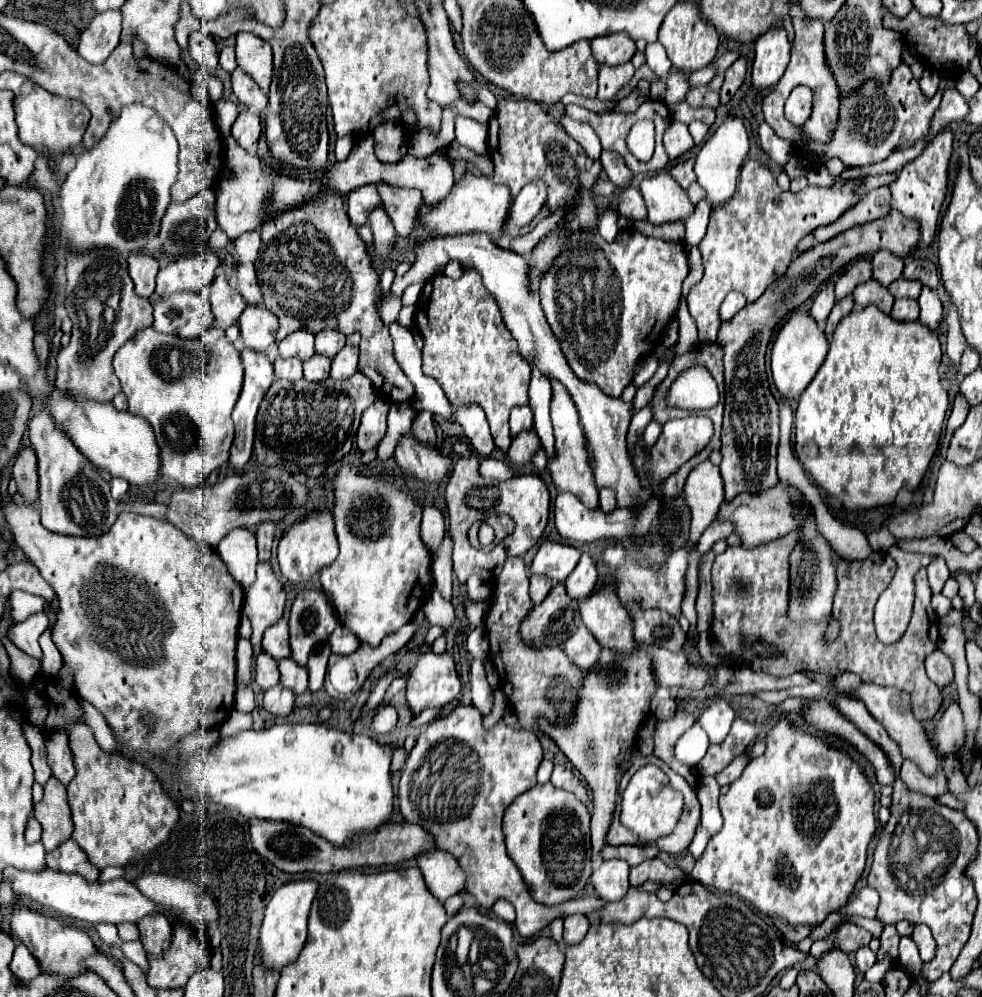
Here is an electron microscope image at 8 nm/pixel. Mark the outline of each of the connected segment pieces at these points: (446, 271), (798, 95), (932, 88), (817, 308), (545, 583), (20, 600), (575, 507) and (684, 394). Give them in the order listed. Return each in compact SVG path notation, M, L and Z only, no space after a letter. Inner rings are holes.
M448 262L448 264L442 266L440 270L436 270L436 274L444 274L444 276L448 276L448 278L458 280L458 278L462 276L462 266L460 266L458 262Z
M800 86L800 88L794 88L792 94L788 96L786 100L786 118L790 120L792 126L796 126L798 130L802 130L804 122L808 120L808 114L812 112L812 94L808 88Z
M926 68L922 78L920 78L920 90L926 98L932 98L938 92L938 84L940 84L940 74L932 68Z
M828 282L828 284L820 290L820 294L816 296L816 300L814 300L812 308L810 308L810 316L812 316L818 324L824 324L826 318L828 318L828 314L830 314L830 310L832 310L832 306L834 306L834 302L836 302L836 298L834 298L834 284Z
M532 574L530 576L530 596L532 596L532 600L536 604L540 604L544 600L544 596L548 596L548 592L552 590L552 586L554 586L554 582L550 578L544 578L540 574L538 576Z
M12 592L10 594L10 608L14 614L14 620L26 620L28 616L32 616L34 612L44 610L44 598L26 594L26 592Z
M562 492L558 494L556 502L554 502L554 522L556 522L556 530L562 538L566 540L576 540L576 542L594 542L594 540L606 540L606 538L630 538L632 534L648 534L650 526L656 520L658 514L658 500L652 498L652 502L646 504L646 508L642 508L640 514L630 512L628 508L616 508L612 514L604 514L600 508L586 508L578 498L574 498L574 494Z
M692 366L682 372L668 392L668 402L684 410L708 410L718 400L718 386L704 366Z

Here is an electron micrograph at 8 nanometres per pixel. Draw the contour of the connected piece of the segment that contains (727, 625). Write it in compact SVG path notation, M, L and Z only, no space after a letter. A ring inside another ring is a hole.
M790 532L782 538L776 538L772 542L766 542L764 546L756 546L752 550L742 550L740 546L728 546L728 550L724 554L718 554L714 560L714 568L712 568L712 584L714 584L714 620L712 620L712 634L716 636L716 640L724 646L726 654L738 660L746 660L754 670L762 670L768 672L772 676L790 676L794 672L800 670L802 666L808 666L810 670L816 672L834 672L834 662L838 664L838 668L842 672L852 672L858 674L862 678L862 682L872 682L872 684L880 684L880 686L896 686L902 690L908 690L912 696L912 712L916 716L916 720L932 720L934 714L940 710L942 706L942 694L940 690L928 680L926 670L924 670L924 660L928 654L932 654L938 648L938 616L930 606L930 586L928 586L928 578L926 578L926 570L918 570L916 574L916 602L914 602L914 614L910 620L910 628L906 630L906 634L896 642L896 644L882 644L876 638L874 632L874 604L878 600L878 596L886 590L886 582L892 580L894 570L896 570L896 562L884 554L884 552L872 552L868 560L844 560L838 554L834 554L834 562L836 562L836 578L838 578L838 588L836 588L836 600L834 600L834 610L828 618L820 620L820 622L812 622L812 620L804 620L804 622L794 622L788 618L788 588L790 588L790 564L788 564L788 556L794 550L794 544L800 542L800 534L798 532ZM736 582L744 582L744 586L736 586ZM830 618L836 618L840 622L840 634L834 640L826 640L826 630L830 624ZM762 638L766 644L776 648L776 658L772 658L770 662L766 660L766 664L758 664L758 658L750 652L750 644L754 640Z

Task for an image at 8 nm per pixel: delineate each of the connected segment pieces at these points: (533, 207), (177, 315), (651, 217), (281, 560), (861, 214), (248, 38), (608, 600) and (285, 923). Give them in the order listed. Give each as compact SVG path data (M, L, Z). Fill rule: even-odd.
M536 180L530 182L528 186L524 186L520 190L520 194L514 198L512 208L510 208L510 216L504 224L504 232L510 236L518 236L520 228L526 226L546 204L546 188L548 184L544 180Z
M176 292L154 304L152 328L180 338L198 338L214 322L210 302L202 294Z
M658 172L656 176L642 180L640 192L648 208L648 222L652 224L686 220L694 212L688 194L674 182L668 172Z
M312 510L304 520L286 528L278 542L278 564L282 576L292 584L302 584L310 580L324 566L330 566L338 556L338 542L334 534L334 518L330 510Z
M882 186L876 190L870 190L858 206L854 206L852 210L848 210L846 214L842 214L834 224L822 226L814 230L814 238L816 242L828 242L834 236L838 236L840 232L856 226L856 224L864 224L876 218L882 218L890 212L890 188Z
M240 32L236 36L236 60L246 74L254 78L254 82L268 92L272 80L272 50L270 44L254 34Z
M612 584L602 586L598 592L584 598L580 602L580 614L586 628L602 646L620 652L634 650L632 618L618 600L616 588Z
M302 880L302 882L288 882L282 884L272 900L266 906L264 922L260 928L260 950L262 950L262 960L264 966L268 968L282 968L290 962L294 962L306 942L306 922L308 922L308 912L310 904L318 892L318 884L314 880Z

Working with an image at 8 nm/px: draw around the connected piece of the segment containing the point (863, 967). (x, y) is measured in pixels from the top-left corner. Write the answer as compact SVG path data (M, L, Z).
M864 946L856 952L856 968L860 972L866 972L870 966L874 966L874 962L876 962L876 954L868 946Z

